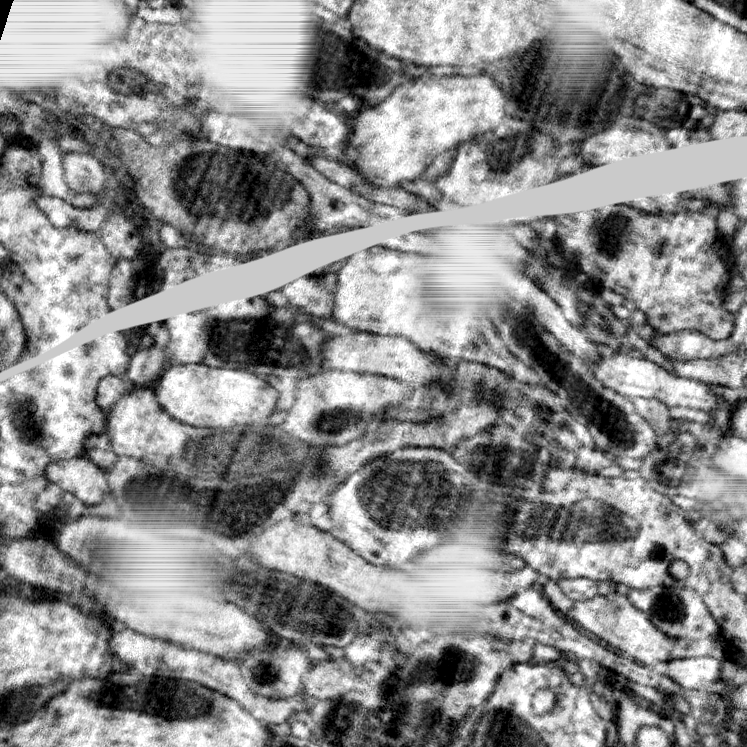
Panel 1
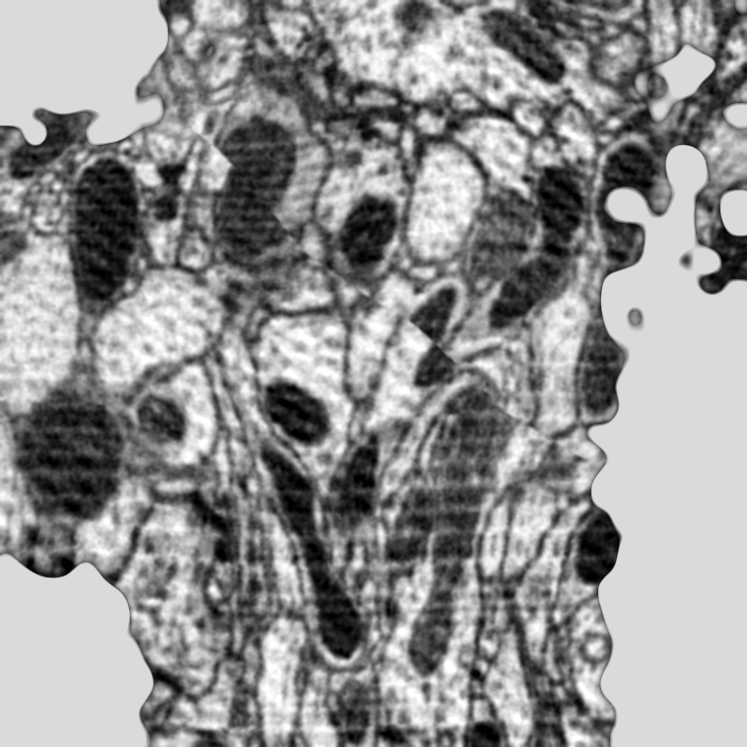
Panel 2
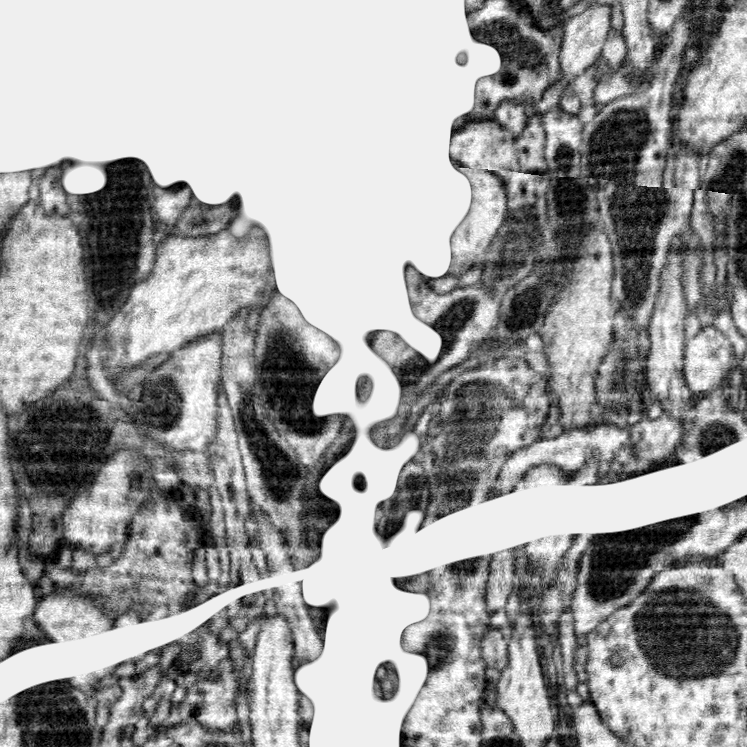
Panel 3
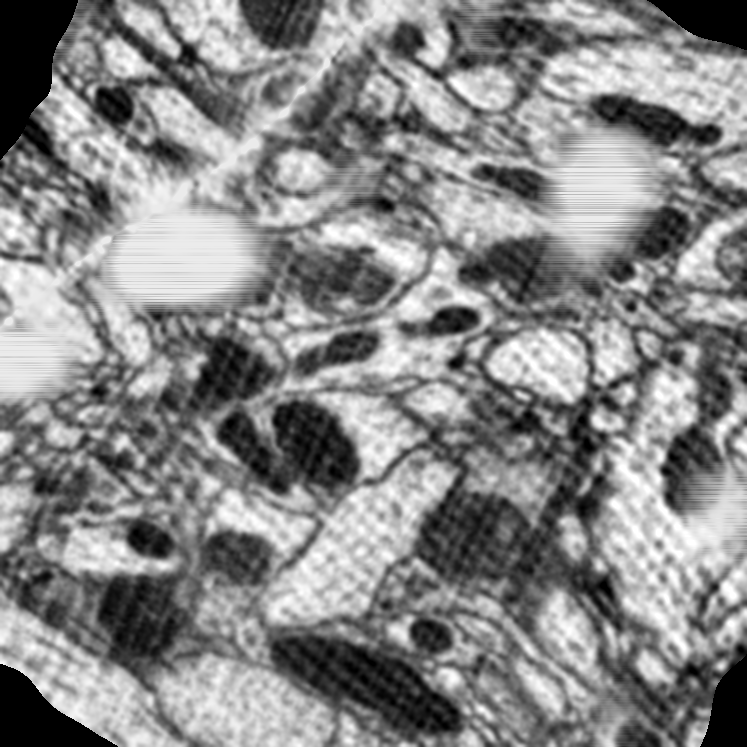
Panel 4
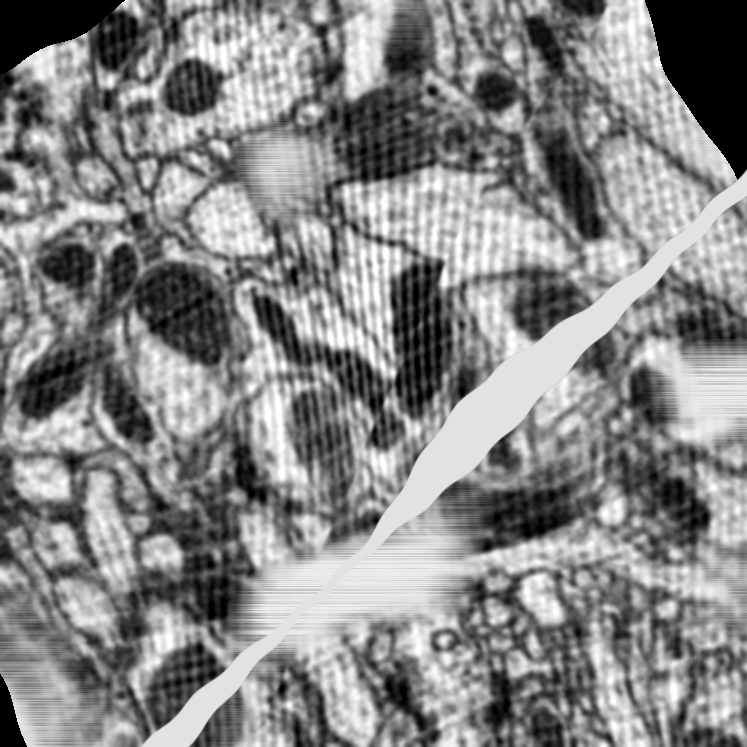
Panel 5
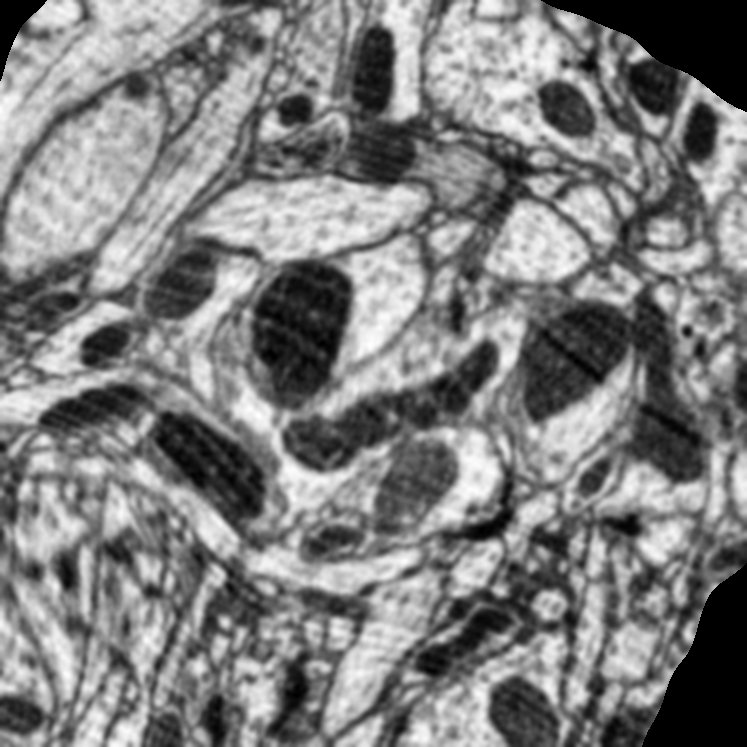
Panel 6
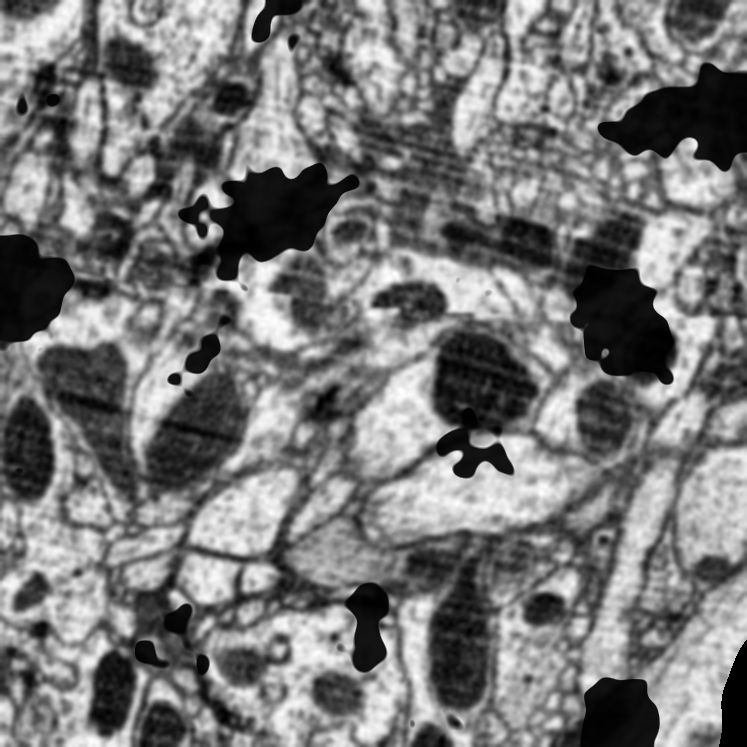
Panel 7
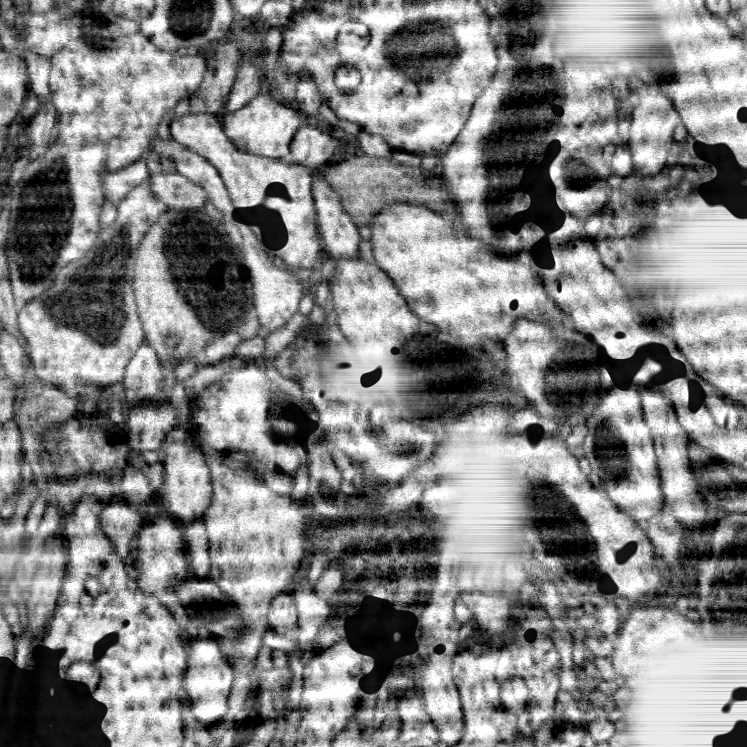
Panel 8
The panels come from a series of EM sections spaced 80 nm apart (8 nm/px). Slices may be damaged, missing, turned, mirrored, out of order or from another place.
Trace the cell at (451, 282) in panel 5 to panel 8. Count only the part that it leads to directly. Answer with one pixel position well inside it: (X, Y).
(456, 284)

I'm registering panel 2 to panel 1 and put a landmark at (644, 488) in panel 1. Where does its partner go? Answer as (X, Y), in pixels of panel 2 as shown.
(385, 677)

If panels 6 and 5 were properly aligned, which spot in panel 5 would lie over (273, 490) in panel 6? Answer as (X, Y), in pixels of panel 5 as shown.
(441, 511)

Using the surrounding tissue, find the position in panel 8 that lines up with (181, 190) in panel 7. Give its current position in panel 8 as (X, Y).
(162, 504)

